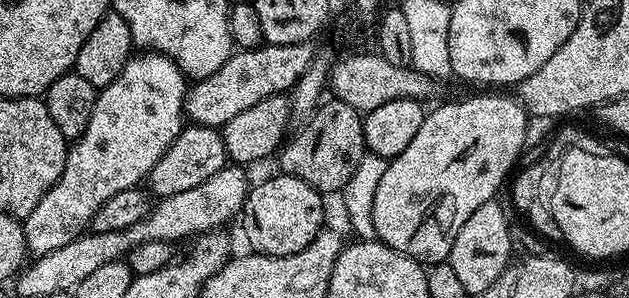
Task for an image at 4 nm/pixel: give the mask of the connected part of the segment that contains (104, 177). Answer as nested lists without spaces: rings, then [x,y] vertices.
[[[140,52],[129,58],[126,68],[122,68],[122,72],[118,72],[118,80],[110,80],[110,84],[106,84],[97,93],[94,112],[90,116],[90,124],[86,124],[86,132],[82,132],[82,136],[75,139],[69,145],[68,155],[66,156],[66,168],[62,172],[62,176],[58,176],[58,180],[50,188],[50,192],[46,192],[46,196],[42,196],[42,200],[38,200],[34,212],[30,212],[27,218],[23,219],[22,225],[24,227],[27,253],[32,256],[42,255],[53,252],[56,248],[62,248],[64,244],[70,244],[71,241],[84,234],[91,227],[92,217],[98,212],[98,208],[102,207],[104,201],[117,195],[118,192],[122,192],[123,189],[139,187],[147,179],[149,172],[154,168],[154,164],[158,164],[158,160],[162,160],[166,148],[170,148],[174,144],[174,140],[180,135],[181,130],[184,129],[186,125],[186,115],[184,113],[185,97],[186,79],[184,73],[174,64],[174,60],[170,60],[164,54],[157,54],[155,52]]]

